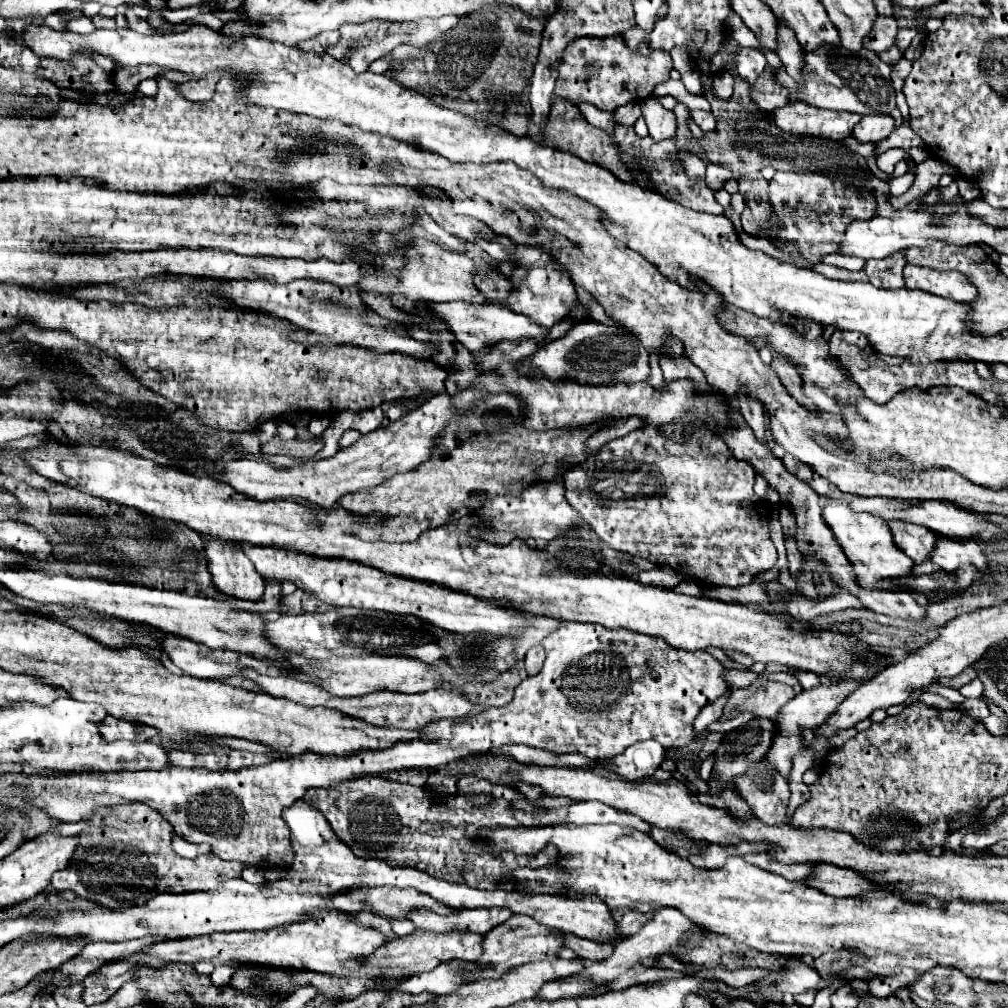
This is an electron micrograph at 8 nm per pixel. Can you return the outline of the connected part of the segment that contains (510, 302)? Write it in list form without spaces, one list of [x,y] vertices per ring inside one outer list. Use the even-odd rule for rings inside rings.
[[[517,246],[515,270],[509,278],[511,294],[505,298],[505,306],[515,314],[525,314],[539,326],[551,328],[557,324],[577,302],[573,282],[566,268],[551,258],[549,252],[535,246]]]

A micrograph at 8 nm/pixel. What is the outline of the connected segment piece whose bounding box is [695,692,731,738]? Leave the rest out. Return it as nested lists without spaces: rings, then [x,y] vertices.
[[[727,692],[723,698],[717,698],[717,702],[711,702],[709,706],[705,706],[701,710],[701,714],[697,716],[697,722],[695,722],[695,736],[697,738],[701,738],[703,734],[707,734],[707,726],[711,722],[717,722],[721,718],[723,708],[725,708],[725,702],[729,700],[729,696],[731,696],[731,692]]]

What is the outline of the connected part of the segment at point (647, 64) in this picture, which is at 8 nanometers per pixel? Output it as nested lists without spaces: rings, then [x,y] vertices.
[[[621,34],[609,38],[577,38],[577,42],[565,48],[561,58],[555,94],[571,96],[565,98],[571,102],[589,102],[599,110],[615,112],[619,106],[651,96],[653,88],[669,78],[671,68],[673,62],[667,50],[649,50],[649,46],[631,50]]]

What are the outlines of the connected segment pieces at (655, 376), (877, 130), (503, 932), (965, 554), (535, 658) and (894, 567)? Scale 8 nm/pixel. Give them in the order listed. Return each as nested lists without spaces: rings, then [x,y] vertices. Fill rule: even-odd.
[[[649,352],[649,357],[650,374],[648,382],[655,387],[659,387],[665,382],[663,372],[659,366],[659,357],[654,352]]]
[[[881,114],[881,116],[863,116],[861,122],[855,126],[853,136],[859,142],[879,142],[883,138],[887,138],[895,128],[895,120],[889,114]]]
[[[513,914],[505,924],[493,928],[483,936],[483,954],[477,960],[477,964],[497,972],[509,972],[509,970],[515,970],[517,966],[549,958],[553,954],[549,950],[553,950],[559,944],[561,944],[559,938],[555,938],[551,930],[545,930],[543,926],[539,926],[533,918],[523,914]]]
[[[939,538],[931,550],[931,562],[939,564],[943,570],[955,570],[963,564],[973,564],[979,570],[983,570],[983,566],[987,566],[987,560],[983,556],[983,552],[979,550],[977,544],[961,540],[961,538],[953,538],[947,540]]]
[[[533,646],[527,656],[525,656],[525,668],[527,668],[527,674],[533,676],[539,672],[539,646]]]
[[[833,502],[825,508],[825,522],[833,530],[837,544],[843,548],[847,560],[853,566],[855,578],[863,588],[881,588],[881,590],[905,590],[913,592],[907,586],[897,586],[897,578],[909,578],[915,562],[893,542],[893,534],[889,530],[889,524],[873,514],[857,514],[847,504]]]

